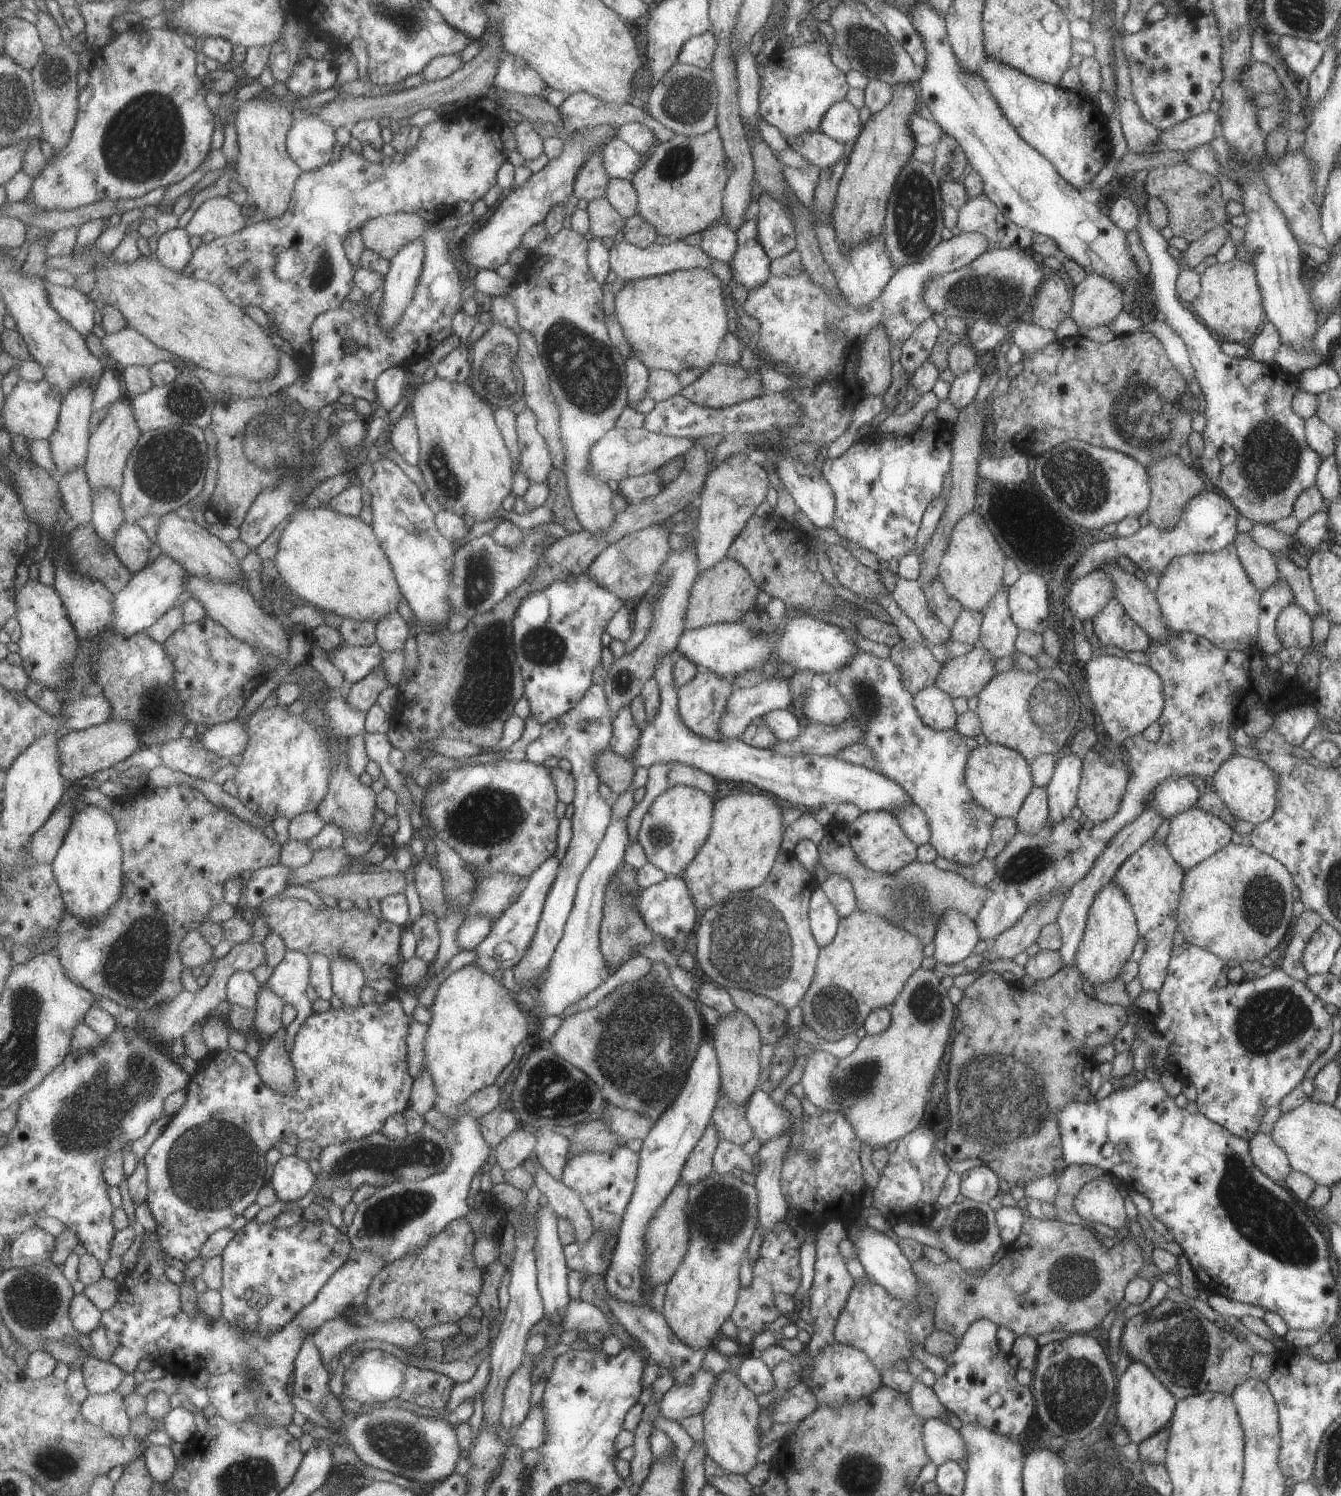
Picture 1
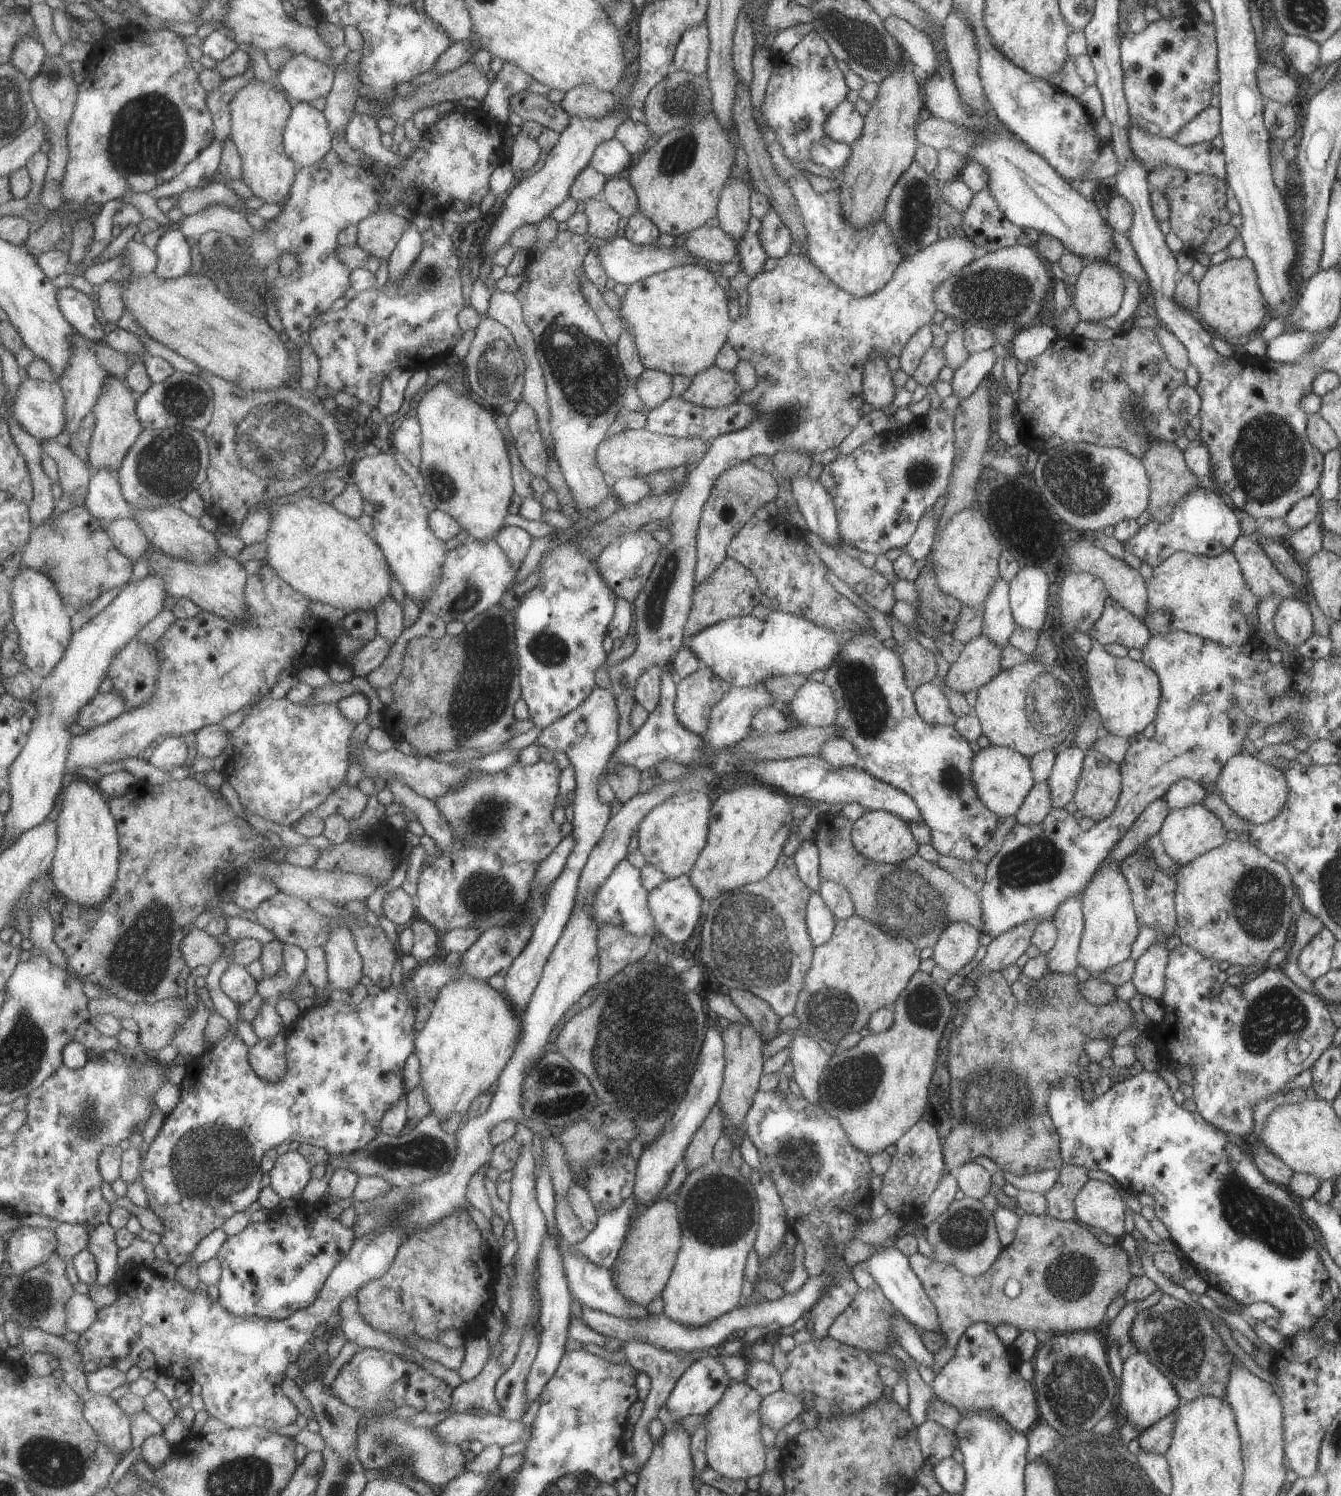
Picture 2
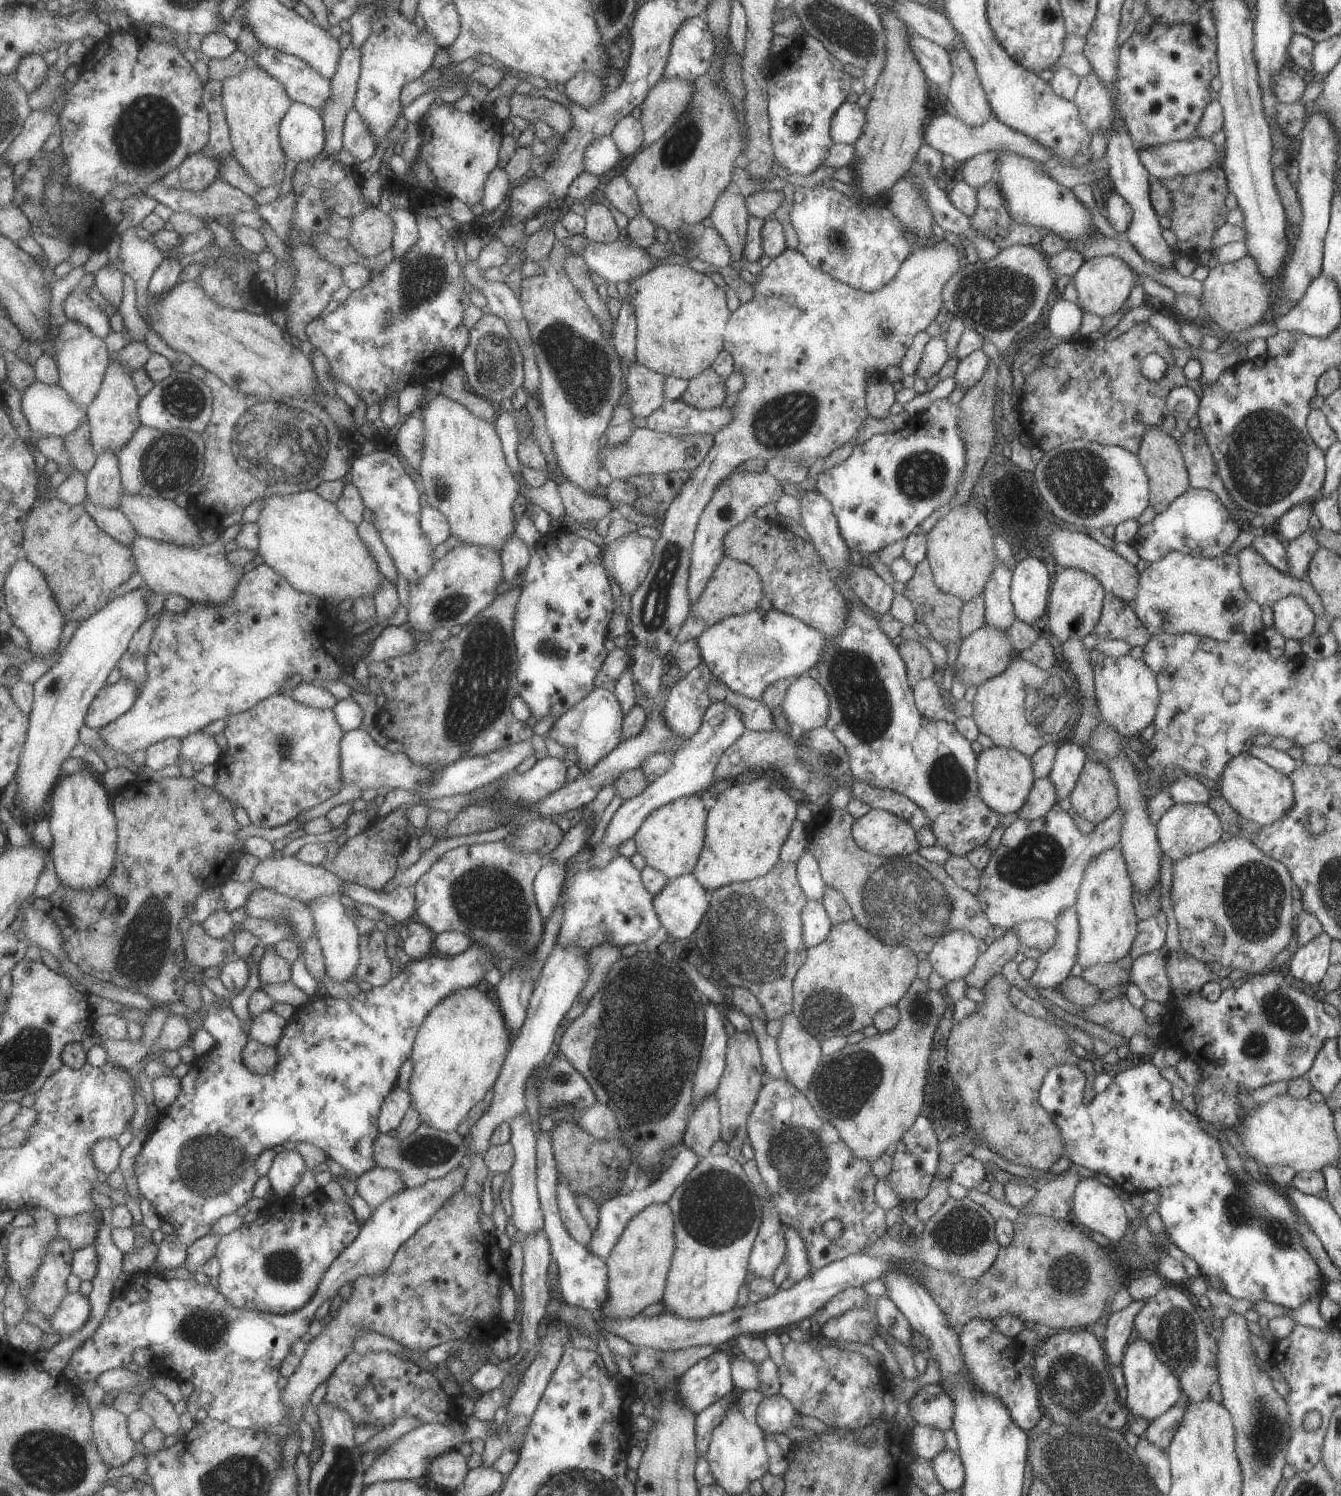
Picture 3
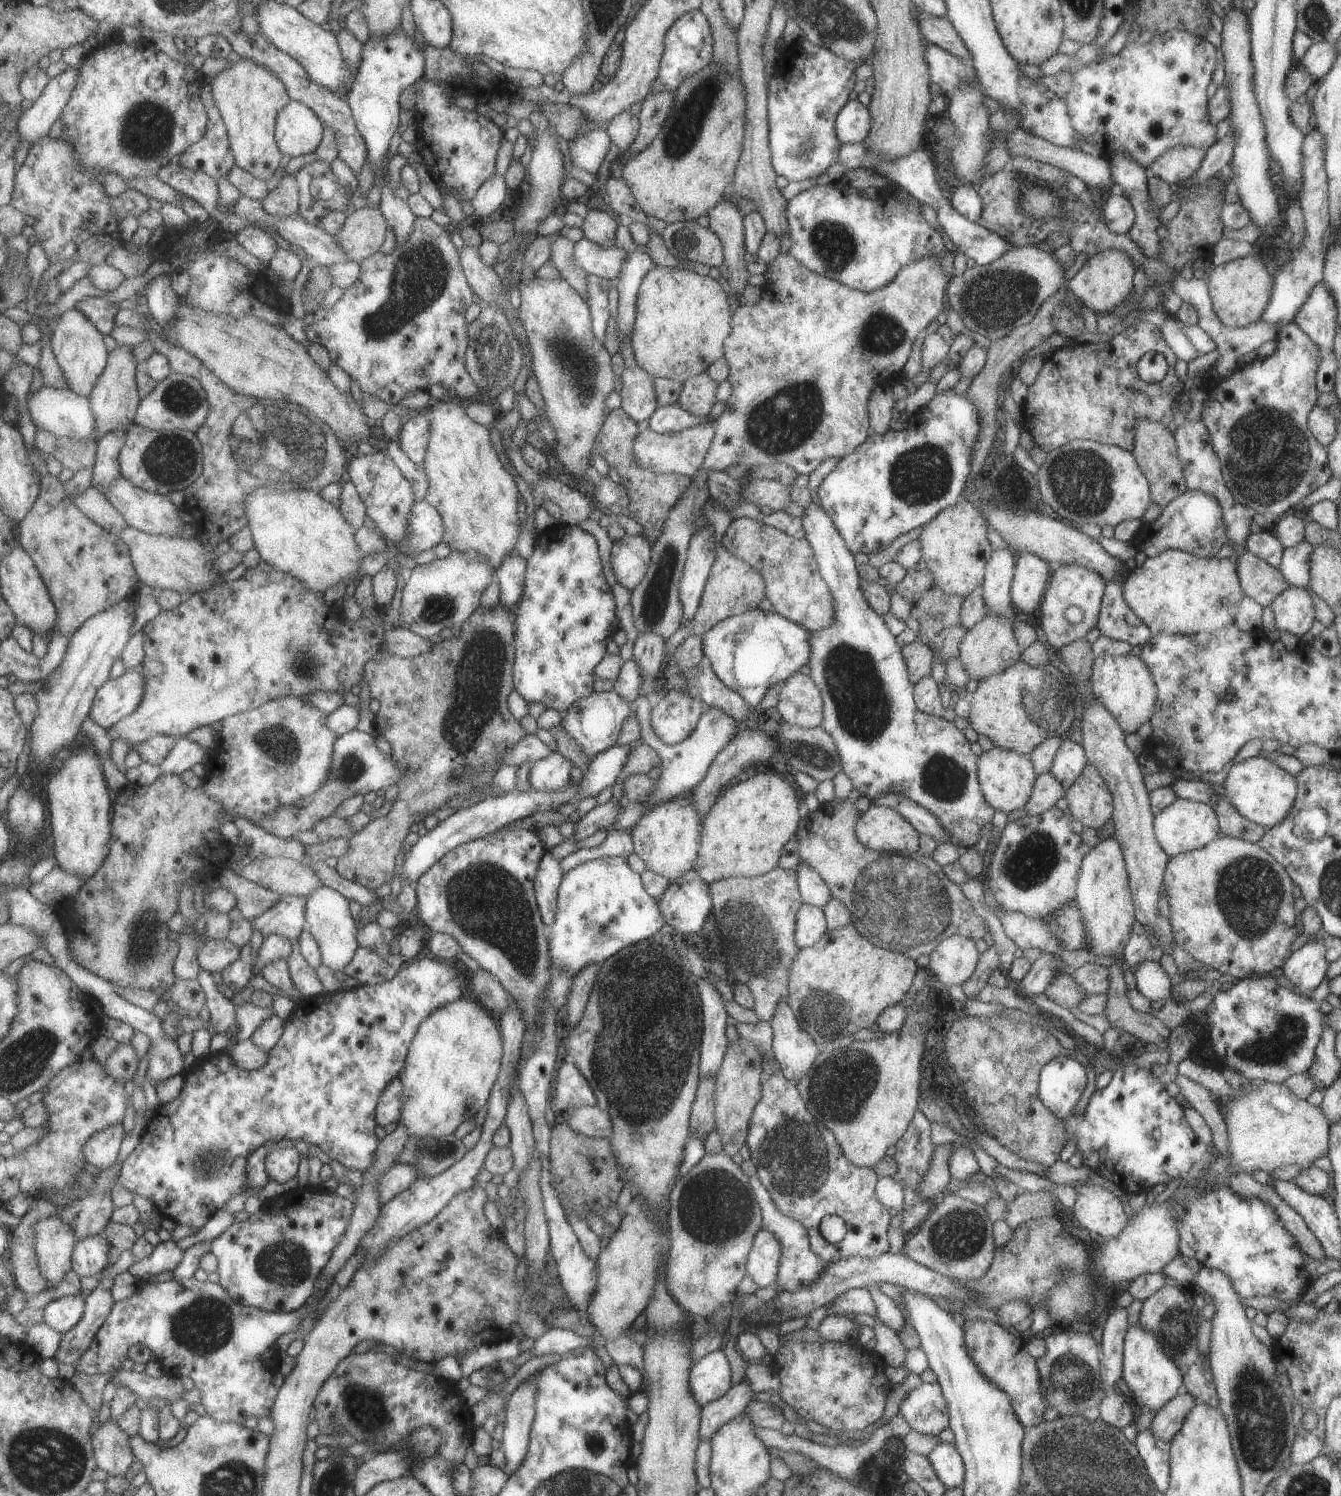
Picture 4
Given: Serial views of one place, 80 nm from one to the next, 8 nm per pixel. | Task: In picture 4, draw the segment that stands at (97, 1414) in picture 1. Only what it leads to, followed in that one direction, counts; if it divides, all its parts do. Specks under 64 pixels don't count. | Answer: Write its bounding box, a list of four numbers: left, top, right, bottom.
[93,1416,136,1478]

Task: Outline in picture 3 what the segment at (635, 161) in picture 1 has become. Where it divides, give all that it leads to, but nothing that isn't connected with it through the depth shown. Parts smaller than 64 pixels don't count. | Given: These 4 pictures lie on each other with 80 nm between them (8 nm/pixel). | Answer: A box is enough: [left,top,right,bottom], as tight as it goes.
[584,136,623,176]

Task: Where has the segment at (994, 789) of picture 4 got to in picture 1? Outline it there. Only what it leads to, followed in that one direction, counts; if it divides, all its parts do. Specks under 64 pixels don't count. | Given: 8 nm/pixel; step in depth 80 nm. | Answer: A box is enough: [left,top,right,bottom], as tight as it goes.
[964,743,1032,819]

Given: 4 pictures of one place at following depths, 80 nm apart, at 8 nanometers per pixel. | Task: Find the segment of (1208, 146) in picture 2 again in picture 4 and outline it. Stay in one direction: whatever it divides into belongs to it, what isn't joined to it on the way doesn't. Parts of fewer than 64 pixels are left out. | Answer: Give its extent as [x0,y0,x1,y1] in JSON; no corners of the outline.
[1147,145,1205,190]

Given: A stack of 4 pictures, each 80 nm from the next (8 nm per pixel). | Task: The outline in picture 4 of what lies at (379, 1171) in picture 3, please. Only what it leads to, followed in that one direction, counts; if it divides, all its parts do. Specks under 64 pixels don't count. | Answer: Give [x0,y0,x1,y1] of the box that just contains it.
[378,1164,418,1204]

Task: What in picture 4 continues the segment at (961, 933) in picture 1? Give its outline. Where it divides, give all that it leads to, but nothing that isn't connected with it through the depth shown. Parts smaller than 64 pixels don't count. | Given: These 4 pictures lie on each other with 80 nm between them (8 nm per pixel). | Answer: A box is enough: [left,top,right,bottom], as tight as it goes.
[929,935,978,988]

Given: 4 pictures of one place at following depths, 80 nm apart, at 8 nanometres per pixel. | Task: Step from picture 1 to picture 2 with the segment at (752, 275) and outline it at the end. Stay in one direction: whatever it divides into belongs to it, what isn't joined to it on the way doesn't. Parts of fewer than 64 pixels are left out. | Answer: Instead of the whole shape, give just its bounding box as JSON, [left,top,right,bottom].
[735,217,767,280]

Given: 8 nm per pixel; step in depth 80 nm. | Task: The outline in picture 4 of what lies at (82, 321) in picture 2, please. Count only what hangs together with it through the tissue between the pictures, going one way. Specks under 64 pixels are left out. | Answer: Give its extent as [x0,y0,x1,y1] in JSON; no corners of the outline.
[75,297,118,335]

